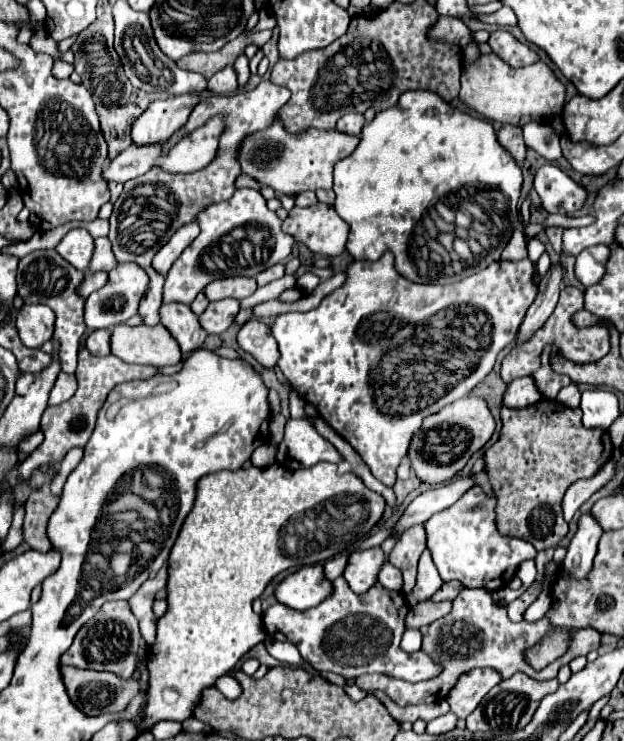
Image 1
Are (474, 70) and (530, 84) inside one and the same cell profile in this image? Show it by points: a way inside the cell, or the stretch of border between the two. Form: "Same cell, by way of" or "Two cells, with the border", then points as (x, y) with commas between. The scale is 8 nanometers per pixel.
Same cell, by way of (491, 86), (531, 91)

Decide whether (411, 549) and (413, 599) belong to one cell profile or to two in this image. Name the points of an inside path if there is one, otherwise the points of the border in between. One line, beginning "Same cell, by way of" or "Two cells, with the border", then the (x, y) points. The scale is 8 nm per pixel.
Two cells, with the border (405, 595), (407, 593), (410, 593), (414, 589), (414, 584), (416, 583), (416, 576), (418, 573), (418, 562), (421, 558), (421, 555), (426, 550)

